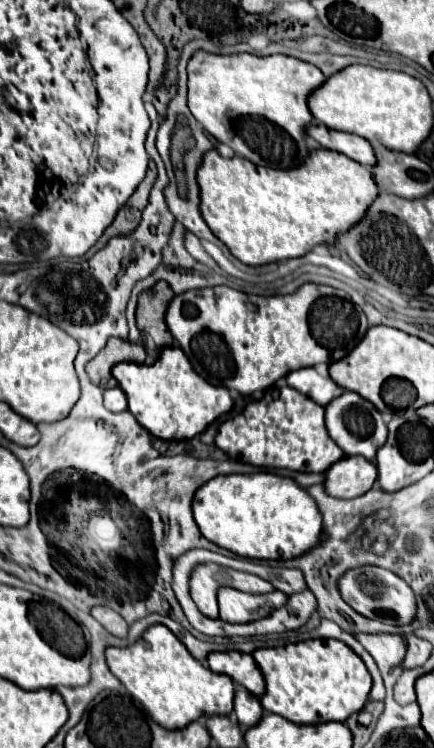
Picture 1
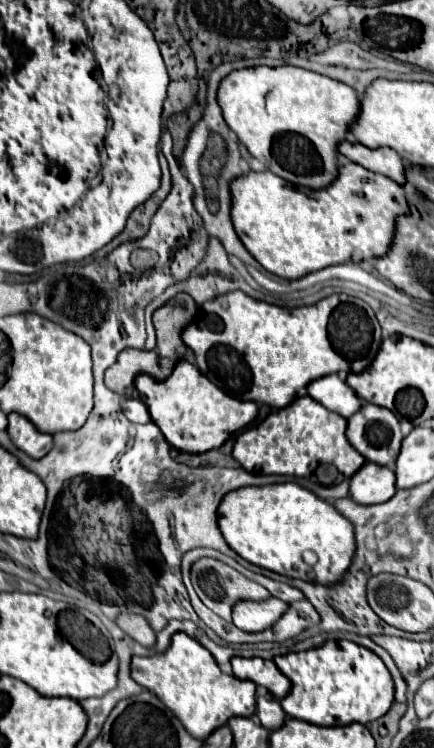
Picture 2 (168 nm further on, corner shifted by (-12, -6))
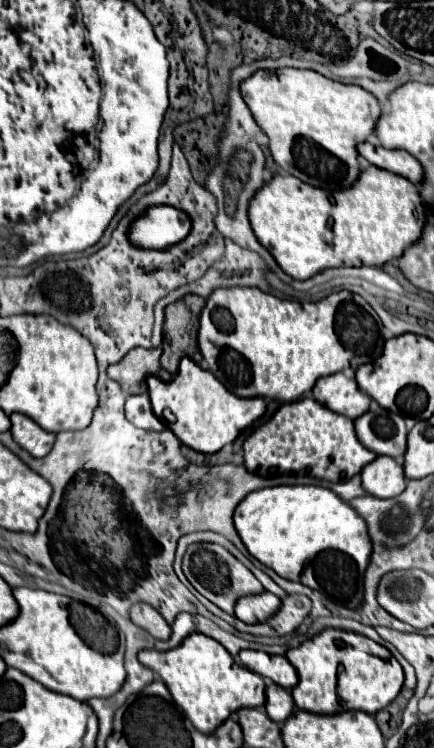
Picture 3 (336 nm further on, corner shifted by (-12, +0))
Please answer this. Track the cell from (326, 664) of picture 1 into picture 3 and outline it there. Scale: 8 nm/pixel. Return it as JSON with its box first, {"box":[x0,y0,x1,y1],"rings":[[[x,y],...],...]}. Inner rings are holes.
{"box":[286,628,404,714],"rings":[[[326,628],[308,638],[298,648],[286,652],[296,668],[300,682],[292,690],[298,708],[316,714],[336,714],[346,710],[378,712],[388,706],[402,690],[404,670],[398,660],[382,644],[340,628]]]}

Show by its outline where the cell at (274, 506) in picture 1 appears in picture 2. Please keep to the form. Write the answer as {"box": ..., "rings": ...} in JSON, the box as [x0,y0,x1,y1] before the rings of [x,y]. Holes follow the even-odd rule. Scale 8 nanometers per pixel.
{"box":[218,482,356,584],"rings":[[[294,482],[246,486],[228,492],[218,506],[218,528],[226,544],[250,564],[318,584],[338,582],[356,550],[352,524],[332,504]],[[306,550],[316,552],[318,562],[314,566],[302,560]]]}

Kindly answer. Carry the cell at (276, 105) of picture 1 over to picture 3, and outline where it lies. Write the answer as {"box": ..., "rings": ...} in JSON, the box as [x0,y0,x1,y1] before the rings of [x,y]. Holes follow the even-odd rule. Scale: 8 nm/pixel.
{"box":[242,68,382,192],"rings":[[[284,68],[274,72],[260,70],[254,76],[250,76],[246,82],[242,82],[242,94],[256,122],[260,122],[260,128],[270,138],[272,158],[282,170],[286,170],[288,174],[300,178],[310,186],[322,186],[322,190],[328,192],[346,190],[356,184],[360,176],[356,146],[360,142],[366,142],[368,136],[374,134],[376,122],[382,114],[374,94],[370,94],[360,86],[334,82],[318,72],[296,70],[296,68]]]}

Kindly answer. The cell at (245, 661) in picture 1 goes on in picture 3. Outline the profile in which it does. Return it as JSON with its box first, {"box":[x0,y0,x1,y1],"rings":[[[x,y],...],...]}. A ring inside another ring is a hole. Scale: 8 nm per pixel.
{"box":[240,650,298,690],"rings":[[[242,650],[240,660],[248,670],[270,678],[272,682],[288,690],[292,690],[298,684],[298,674],[286,656],[272,656],[258,650]]]}

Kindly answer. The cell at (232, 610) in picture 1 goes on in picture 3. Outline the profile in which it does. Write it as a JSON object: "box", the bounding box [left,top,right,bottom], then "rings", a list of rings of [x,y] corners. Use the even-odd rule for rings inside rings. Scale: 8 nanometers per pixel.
{"box":[236,590,280,624],"rings":[[[264,590],[260,594],[242,596],[236,602],[236,616],[242,622],[256,624],[256,622],[266,622],[278,608],[280,608],[280,598]]]}

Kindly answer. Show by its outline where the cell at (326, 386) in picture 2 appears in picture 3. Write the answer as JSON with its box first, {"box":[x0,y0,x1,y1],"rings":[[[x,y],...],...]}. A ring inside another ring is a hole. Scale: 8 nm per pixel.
{"box":[312,372,372,420],"rings":[[[342,372],[320,378],[312,390],[312,396],[322,406],[328,406],[328,410],[344,414],[352,420],[366,414],[372,402],[372,398],[358,388],[356,380],[348,380]]]}

